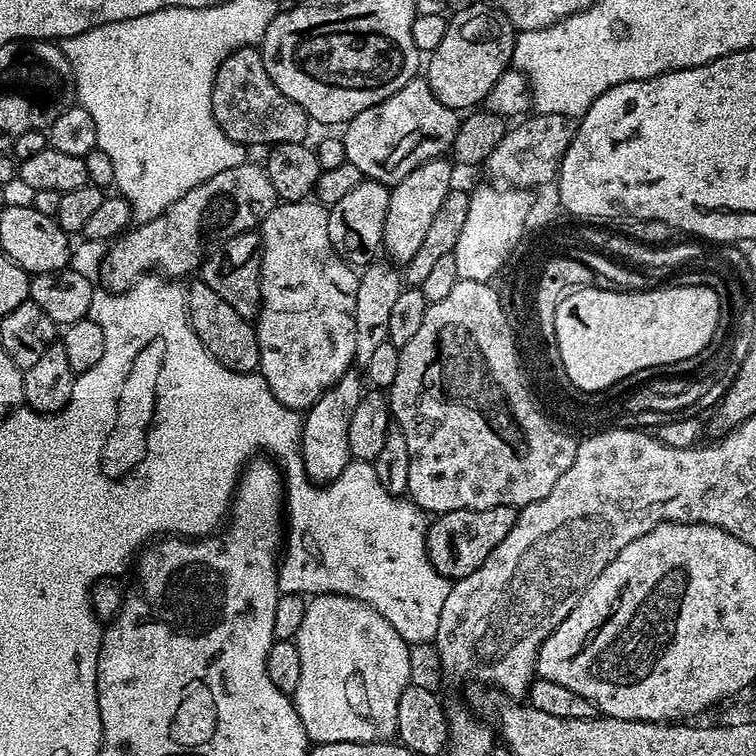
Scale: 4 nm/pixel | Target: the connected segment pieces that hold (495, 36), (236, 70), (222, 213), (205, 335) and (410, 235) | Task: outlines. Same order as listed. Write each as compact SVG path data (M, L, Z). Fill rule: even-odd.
M490 2L468 4L451 13L446 38L442 38L438 50L431 52L426 60L426 79L438 102L457 110L472 110L483 105L494 82L511 65L517 35L510 18Z
M255 47L234 50L225 58L222 66L218 66L212 87L212 117L226 138L245 146L302 144L309 139L310 121L306 110L302 110L298 102L286 98L286 94L274 86L274 78L266 74L266 66Z
M245 162L214 174L214 178L182 194L158 218L137 223L137 228L131 227L117 236L107 245L100 262L98 280L104 283L101 285L110 292L125 292L132 281L156 269L165 277L181 278L187 272L195 273L205 263L204 251L211 240L228 240L239 232L259 229L270 210L276 208L278 197L267 167L259 168L252 163Z
M195 283L186 288L188 322L192 325L194 334L198 334L202 346L206 346L210 355L232 372L255 373L260 366L260 355L256 329L250 323L249 317L238 314L238 310L234 310L234 306L230 306L230 302L224 301L220 295L214 294L208 284Z
M437 158L418 166L418 170L410 170L410 174L402 178L402 182L391 185L390 206L386 210L383 251L389 252L393 256L391 259L397 265L409 264L414 254L418 254L419 248L422 247L422 241L426 239L427 230L437 216L439 208L442 207L446 194L450 194L454 187L452 168L454 169L454 164L451 159Z

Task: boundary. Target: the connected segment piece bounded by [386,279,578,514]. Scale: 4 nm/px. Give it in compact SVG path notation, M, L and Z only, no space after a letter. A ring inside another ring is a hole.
M462 280L446 294L439 302L429 304L426 310L426 318L422 318L422 326L418 334L406 342L406 346L400 349L398 358L398 375L394 382L386 389L388 407L392 410L394 423L406 434L406 450L410 450L410 482L407 495L417 508L428 514L439 514L450 510L490 510L490 506L510 506L517 510L538 502L554 490L554 482L570 470L570 462L574 462L577 438L564 440L564 436L556 436L536 412L532 412L532 404L528 404L528 396L524 396L524 388L520 388L520 372L516 372L516 356L512 356L512 337L516 334L513 321L510 318L484 318L480 312L472 308L472 302L466 302L464 298L464 286L472 286L472 280Z

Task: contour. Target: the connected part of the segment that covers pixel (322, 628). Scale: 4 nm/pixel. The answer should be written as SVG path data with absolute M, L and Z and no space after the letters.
M313 596L294 643L298 658L302 658L302 678L298 678L294 703L309 741L378 742L396 736L398 702L413 679L413 649L378 610L349 596Z

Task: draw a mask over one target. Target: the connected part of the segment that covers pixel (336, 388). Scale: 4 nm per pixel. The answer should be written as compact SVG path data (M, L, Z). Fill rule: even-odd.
M349 370L330 390L314 402L312 408L303 413L300 425L300 457L304 463L306 474L318 485L330 484L334 478L346 470L346 466L353 461L350 454L350 417L354 414L358 402L364 397L365 381L361 373Z

